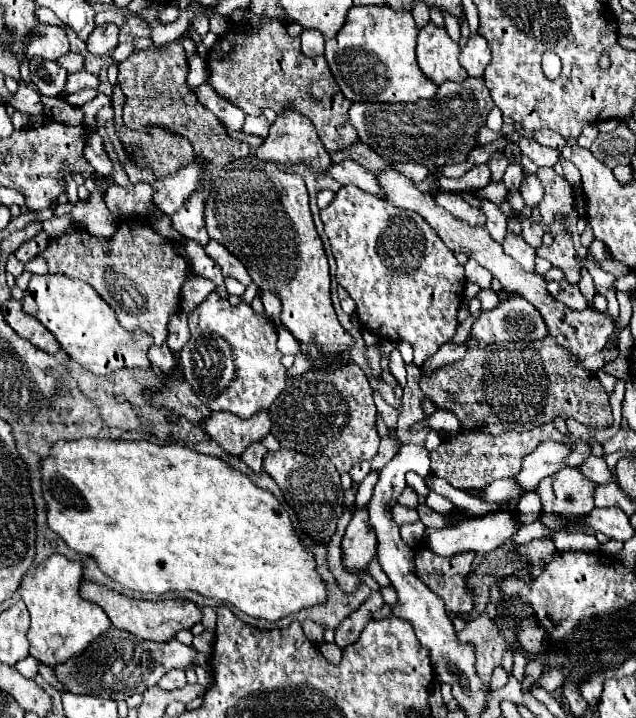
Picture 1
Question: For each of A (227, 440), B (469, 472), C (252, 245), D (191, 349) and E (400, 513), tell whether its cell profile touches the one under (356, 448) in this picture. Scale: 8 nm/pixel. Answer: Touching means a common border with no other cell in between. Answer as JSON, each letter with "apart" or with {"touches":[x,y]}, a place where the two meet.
{"A":{"touches":[270,421]},"B":"apart","C":{"touches":[327,368]},"D":{"touches":[278,394]},"E":"apart"}

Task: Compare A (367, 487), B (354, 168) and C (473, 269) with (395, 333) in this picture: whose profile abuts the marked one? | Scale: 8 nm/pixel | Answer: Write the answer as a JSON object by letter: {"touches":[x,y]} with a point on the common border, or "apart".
{"A":"apart","B":{"touches":[365,190]},"C":{"touches":[464,274]}}

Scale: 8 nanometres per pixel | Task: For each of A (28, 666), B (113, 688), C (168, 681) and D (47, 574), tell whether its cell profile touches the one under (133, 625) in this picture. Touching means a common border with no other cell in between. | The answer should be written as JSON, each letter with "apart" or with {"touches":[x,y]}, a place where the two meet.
{"A":"apart","B":{"touches":[141,638]},"C":"apart","D":{"touches":[94,602]}}

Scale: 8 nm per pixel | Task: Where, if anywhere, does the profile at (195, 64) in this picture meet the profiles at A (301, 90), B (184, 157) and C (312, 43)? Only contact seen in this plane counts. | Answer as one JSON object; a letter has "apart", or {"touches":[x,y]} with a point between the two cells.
{"A":{"touches":[207,71]},"B":"apart","C":"apart"}

